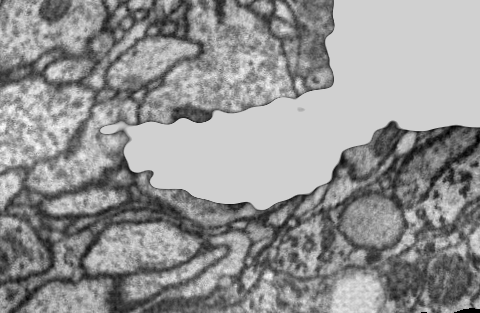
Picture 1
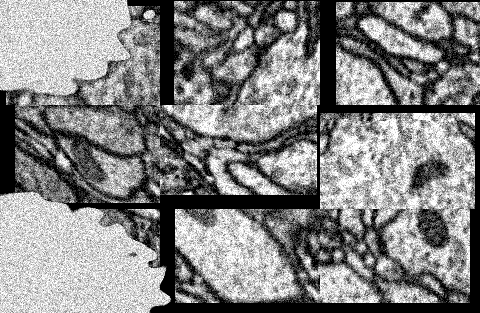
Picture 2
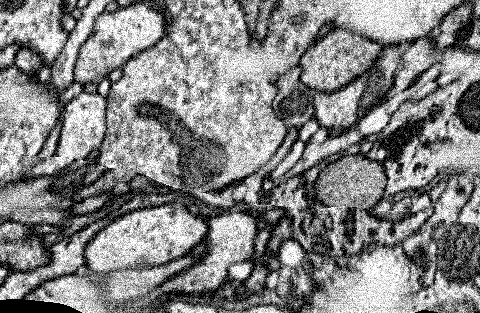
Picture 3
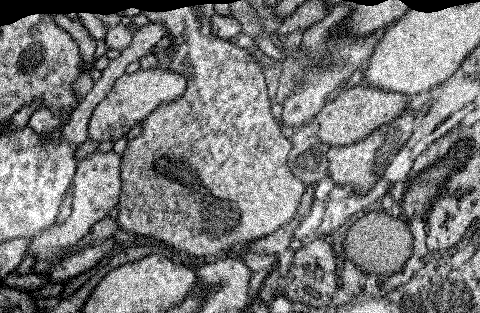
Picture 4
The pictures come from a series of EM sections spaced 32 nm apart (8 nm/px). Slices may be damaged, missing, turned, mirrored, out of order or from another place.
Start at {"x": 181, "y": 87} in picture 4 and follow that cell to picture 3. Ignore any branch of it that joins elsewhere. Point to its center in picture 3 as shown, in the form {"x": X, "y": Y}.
{"x": 117, "y": 36}

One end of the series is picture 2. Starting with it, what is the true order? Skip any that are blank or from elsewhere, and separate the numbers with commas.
2, 1, 4, 3

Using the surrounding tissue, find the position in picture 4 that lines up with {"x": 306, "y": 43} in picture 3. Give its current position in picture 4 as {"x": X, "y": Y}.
{"x": 323, "y": 99}

